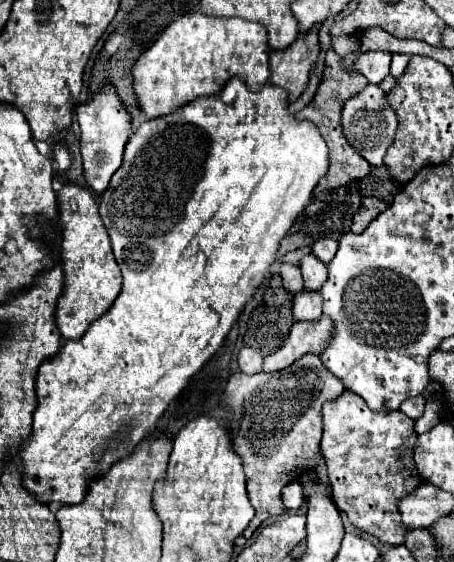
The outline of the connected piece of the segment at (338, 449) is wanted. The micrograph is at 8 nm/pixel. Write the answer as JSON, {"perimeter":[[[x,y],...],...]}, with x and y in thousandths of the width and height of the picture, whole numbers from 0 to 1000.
{"perimeter":[[[758,692],[758,699],[727,714],[727,717],[714,717],[714,774],[709,774],[709,806],[714,806],[714,817],[718,817],[718,827],[722,827],[722,852],[727,852],[727,863],[731,863],[731,888],[740,895],[740,902],[749,909],[758,909],[771,923],[771,931],[780,938],[789,938],[793,945],[837,959],[837,966],[855,966],[855,970],[885,970],[894,963],[894,948],[899,948],[899,938],[885,931],[885,920],[881,920],[881,906],[877,906],[877,891],[899,884],[903,877],[912,877],[912,870],[934,856],[916,835],[916,824],[912,824],[912,799],[921,795],[921,774],[912,770],[912,749],[903,742],[894,742],[885,731],[819,731],[806,714],[784,703],[780,696],[771,692]]]}

